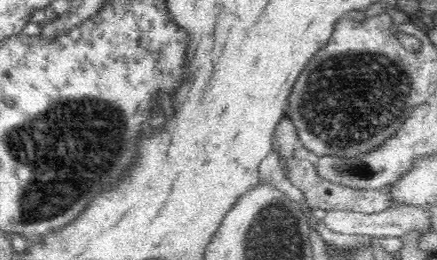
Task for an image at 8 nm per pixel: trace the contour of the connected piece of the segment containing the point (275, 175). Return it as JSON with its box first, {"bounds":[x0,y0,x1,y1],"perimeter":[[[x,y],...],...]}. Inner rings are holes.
{"bounds":[258,150,310,214],"perimeter":[[[272,150],[268,157],[262,162],[258,178],[260,183],[270,183],[276,189],[282,191],[287,200],[296,201],[301,204],[301,208],[310,214],[310,207],[304,201],[304,193],[294,186],[288,177],[284,175],[283,169],[280,167],[281,157],[276,150]]]}

